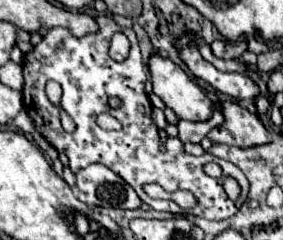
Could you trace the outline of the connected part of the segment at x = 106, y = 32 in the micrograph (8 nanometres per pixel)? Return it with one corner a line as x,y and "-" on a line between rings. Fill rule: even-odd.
99,16
97,24
99,24
99,32
83,36
83,38
71,36
71,32
65,28
51,28
43,36
43,40
29,54
25,54
23,104
27,106
27,112
33,118
41,136
57,152
63,152
69,156
69,166
73,172
79,172
81,168
85,168
89,164
103,164
103,166
111,168
113,172
123,172
119,176
127,184
131,184
133,190
139,194
139,198
145,204
149,204
153,210
173,210
171,214
195,214
195,216
203,216
207,220
225,220
225,218
233,216
241,208
241,204
245,202
247,192
249,192
249,182
247,182
245,174
235,164
215,158
209,152
205,152
199,158
187,154
179,140
175,140
175,142
169,140
169,148
165,148
165,152
159,150
161,140
159,140
157,126
151,120
151,102
147,102
147,94
145,94
147,66
141,60
135,32
131,28
125,28
125,34
131,42
131,52
125,62
115,62
109,56
109,42
111,42
111,36
123,28
117,26
111,16
-
49,80
59,82
63,88
59,106
53,104
45,94
45,84
-
111,96
121,100
119,108
111,108
107,104
107,98
111,98
-
59,110
65,110
73,118
73,122
77,126
73,134
67,134
61,128
-
101,112
109,112
113,118
117,118
121,122
123,128
119,132
99,128
95,120
-
211,160
223,168
223,178
233,176
241,184
241,196
237,200
227,198
227,194
223,190
223,178
217,180
203,172
203,164
211,162
-
151,182
157,182
167,192
189,190
197,198
197,206
183,210
173,200
149,198
145,194
143,186
151,184

